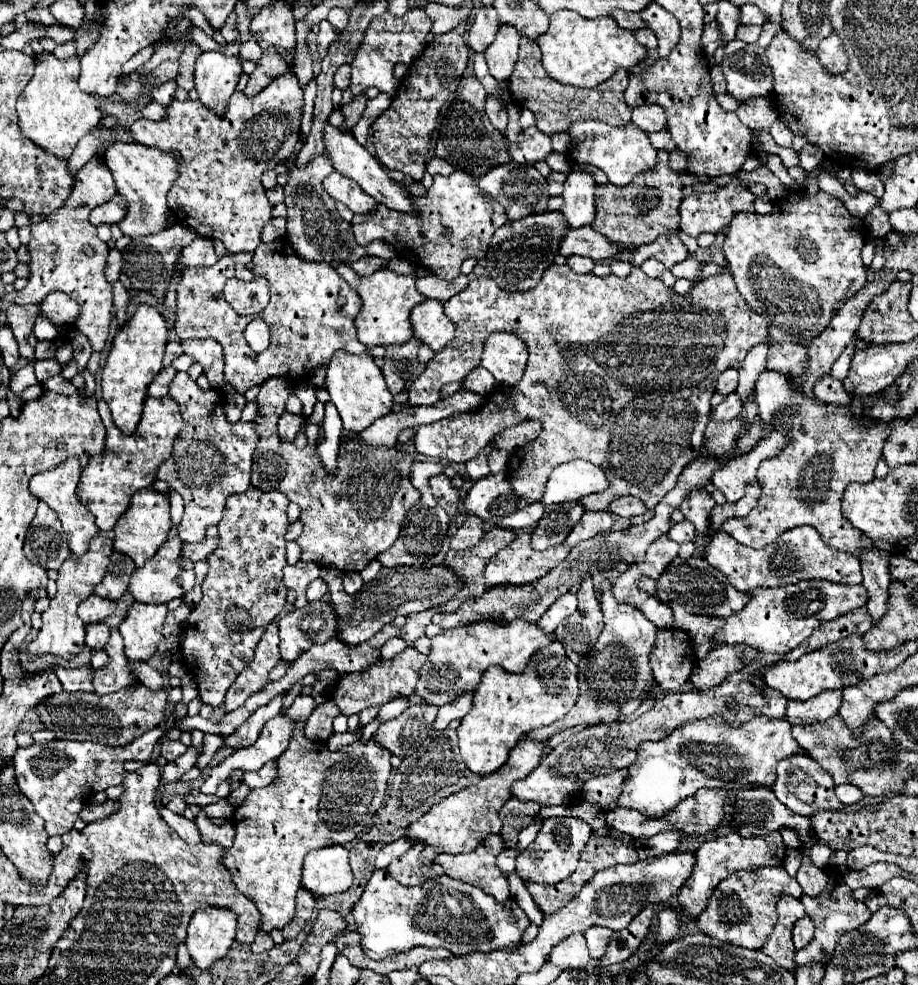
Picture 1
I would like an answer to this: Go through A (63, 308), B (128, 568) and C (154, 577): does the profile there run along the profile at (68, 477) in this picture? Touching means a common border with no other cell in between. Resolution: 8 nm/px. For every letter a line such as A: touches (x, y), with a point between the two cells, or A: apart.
A: apart
B: apart
C: apart

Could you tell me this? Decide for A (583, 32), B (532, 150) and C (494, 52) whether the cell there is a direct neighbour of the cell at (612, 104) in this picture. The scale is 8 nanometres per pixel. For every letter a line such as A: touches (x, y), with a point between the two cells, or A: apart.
A: touches (570, 84)
B: touches (542, 130)
C: touches (516, 61)

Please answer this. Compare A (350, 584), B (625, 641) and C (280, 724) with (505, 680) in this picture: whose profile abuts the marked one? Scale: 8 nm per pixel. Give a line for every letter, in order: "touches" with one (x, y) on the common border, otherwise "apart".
A: apart
B: touches (571, 707)
C: apart

